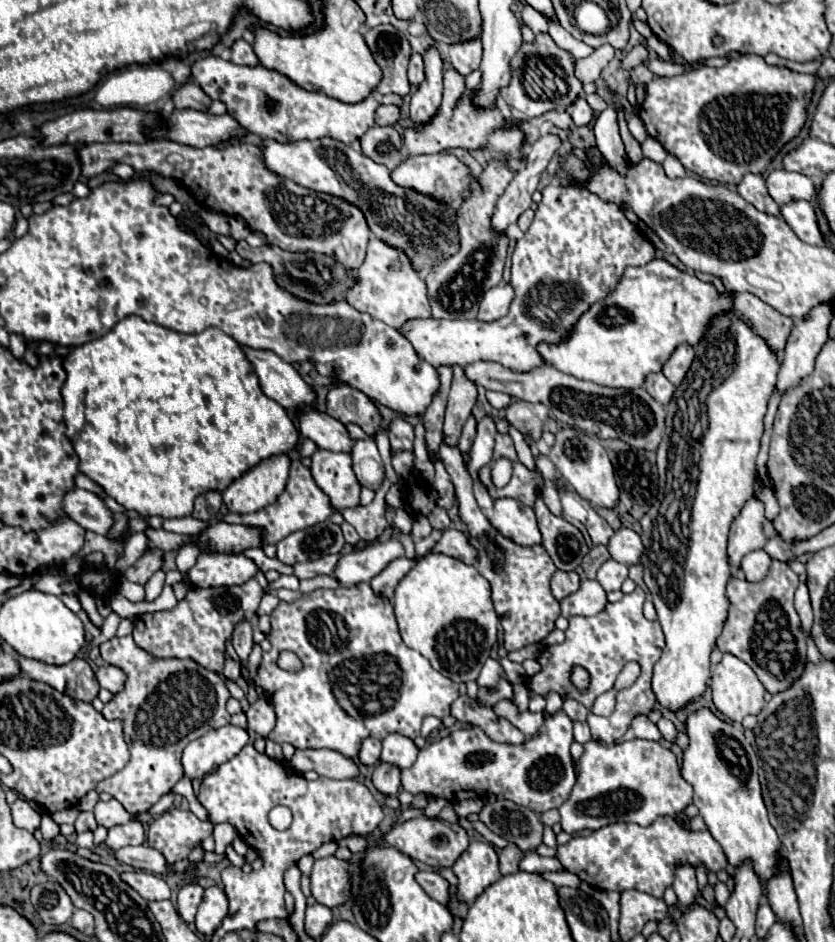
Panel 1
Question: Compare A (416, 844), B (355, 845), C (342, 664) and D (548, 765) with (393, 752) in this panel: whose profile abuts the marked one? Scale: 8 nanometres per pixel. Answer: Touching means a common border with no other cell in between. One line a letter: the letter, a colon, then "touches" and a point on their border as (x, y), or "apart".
A: apart
B: apart
C: touches (399, 734)
D: touches (413, 763)

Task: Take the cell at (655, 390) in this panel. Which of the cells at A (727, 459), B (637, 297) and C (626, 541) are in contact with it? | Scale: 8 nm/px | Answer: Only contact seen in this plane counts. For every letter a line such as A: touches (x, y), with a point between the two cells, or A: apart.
A: touches (672, 397)
B: touches (649, 375)
C: apart

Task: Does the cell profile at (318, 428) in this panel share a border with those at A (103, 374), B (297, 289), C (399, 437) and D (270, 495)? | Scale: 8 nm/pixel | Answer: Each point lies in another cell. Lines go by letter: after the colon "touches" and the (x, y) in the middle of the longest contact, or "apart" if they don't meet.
A: touches (297, 428)
B: apart
C: apart
D: apart

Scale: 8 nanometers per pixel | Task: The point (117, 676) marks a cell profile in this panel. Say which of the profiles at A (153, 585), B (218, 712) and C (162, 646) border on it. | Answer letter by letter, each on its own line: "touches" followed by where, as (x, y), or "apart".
A: apart
B: touches (122, 671)
C: apart

